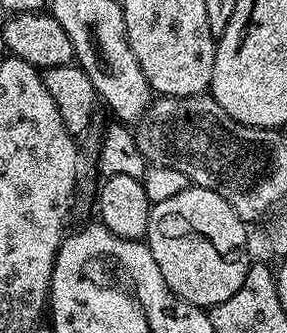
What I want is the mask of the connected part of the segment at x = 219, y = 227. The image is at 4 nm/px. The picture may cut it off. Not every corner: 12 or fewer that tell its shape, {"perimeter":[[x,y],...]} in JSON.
{"perimeter":[[217,191],[152,205],[145,244],[207,311],[245,283],[247,229]]}

